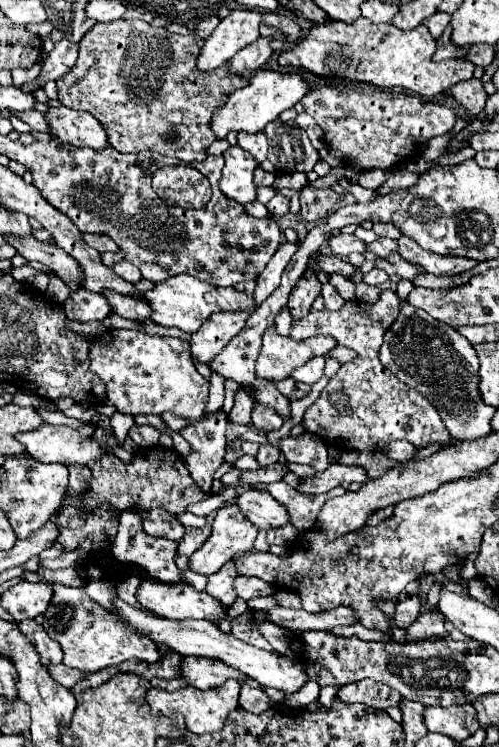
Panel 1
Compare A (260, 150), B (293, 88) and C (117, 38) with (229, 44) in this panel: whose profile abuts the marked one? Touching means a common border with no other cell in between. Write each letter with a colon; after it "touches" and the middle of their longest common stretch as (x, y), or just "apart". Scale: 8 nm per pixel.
A: apart
B: apart
C: touches (198, 57)

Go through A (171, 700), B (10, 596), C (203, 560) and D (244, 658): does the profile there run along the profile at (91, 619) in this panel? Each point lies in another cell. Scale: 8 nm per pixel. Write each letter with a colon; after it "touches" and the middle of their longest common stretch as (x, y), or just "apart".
A: apart
B: touches (50, 599)
C: apart
D: touches (141, 634)

